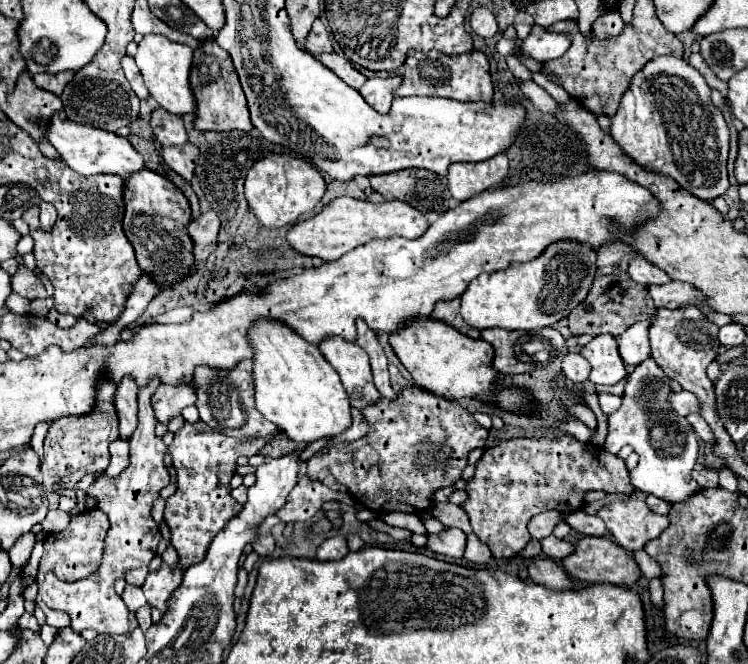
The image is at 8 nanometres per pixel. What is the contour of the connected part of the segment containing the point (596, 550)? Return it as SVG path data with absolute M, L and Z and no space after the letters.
M585 536L585 538L577 540L573 554L563 558L561 566L565 568L565 572L569 574L571 580L583 582L583 584L611 582L611 584L619 584L619 586L633 586L637 582L637 578L641 576L641 570L639 570L637 562L631 558L631 554L607 538Z

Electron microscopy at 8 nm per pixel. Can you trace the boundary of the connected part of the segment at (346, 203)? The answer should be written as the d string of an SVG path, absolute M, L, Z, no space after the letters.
M341 196L331 200L323 206L321 212L315 216L297 222L287 232L287 242L291 248L303 256L317 256L325 262L339 260L349 250L367 244L369 240L379 238L391 238L391 236L405 236L405 238L417 238L427 230L427 222L423 214L409 204L403 204L401 200L391 200L383 204L373 204L369 200L355 200L349 196Z

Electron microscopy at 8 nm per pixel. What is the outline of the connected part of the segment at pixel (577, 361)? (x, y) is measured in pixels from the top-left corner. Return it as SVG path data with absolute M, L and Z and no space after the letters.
M571 352L563 358L561 368L563 368L563 374L565 374L571 382L575 382L575 384L585 382L587 376L589 376L589 372L591 372L589 362L587 362L581 354L571 354Z

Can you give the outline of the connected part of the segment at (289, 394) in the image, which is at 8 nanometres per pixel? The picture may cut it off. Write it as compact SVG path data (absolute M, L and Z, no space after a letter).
M255 320L247 340L253 350L255 406L291 440L311 444L323 436L337 436L351 424L351 406L339 374L327 364L315 344L307 344L279 320Z

